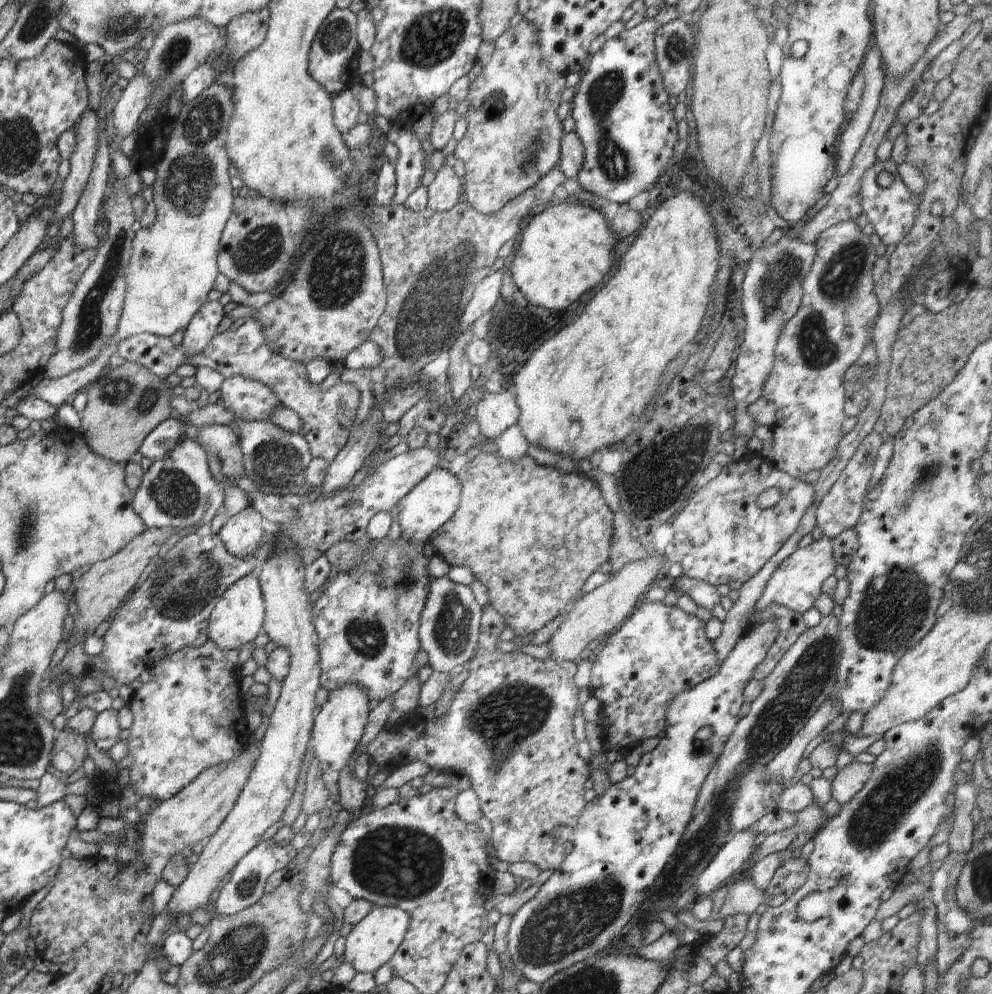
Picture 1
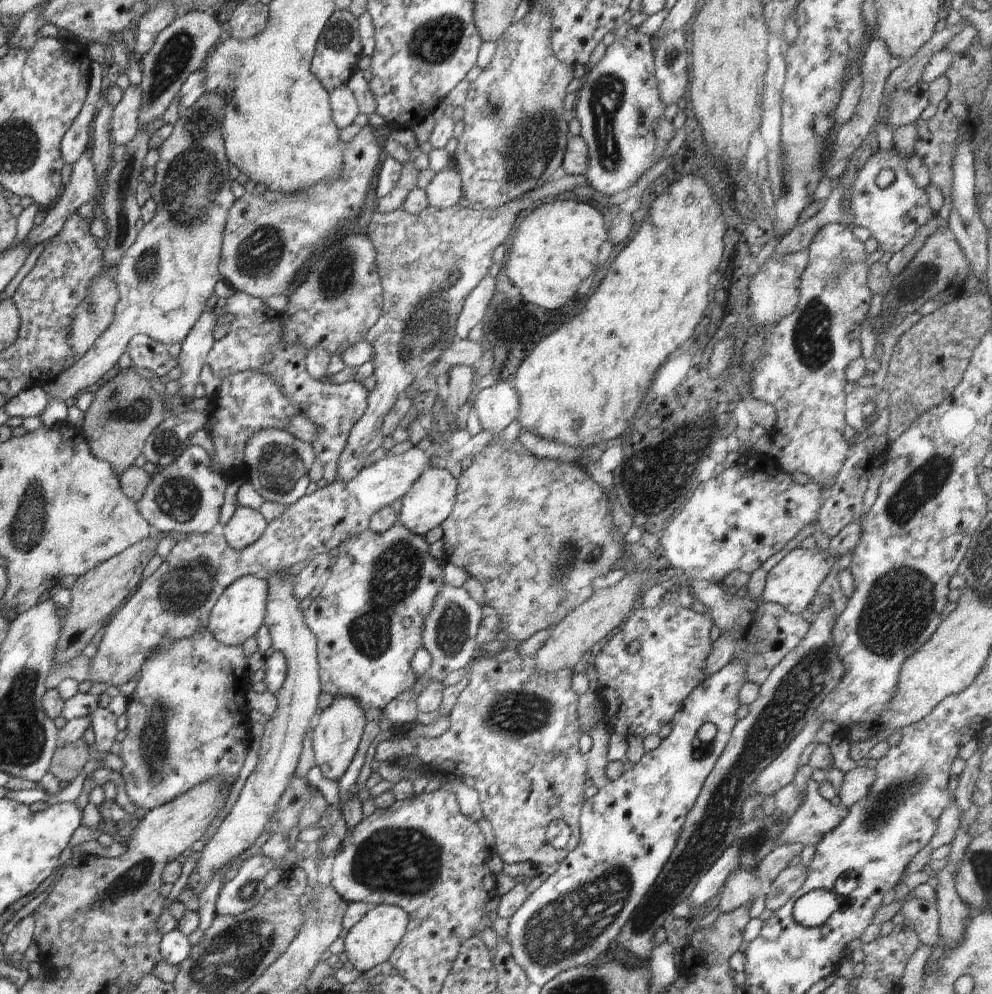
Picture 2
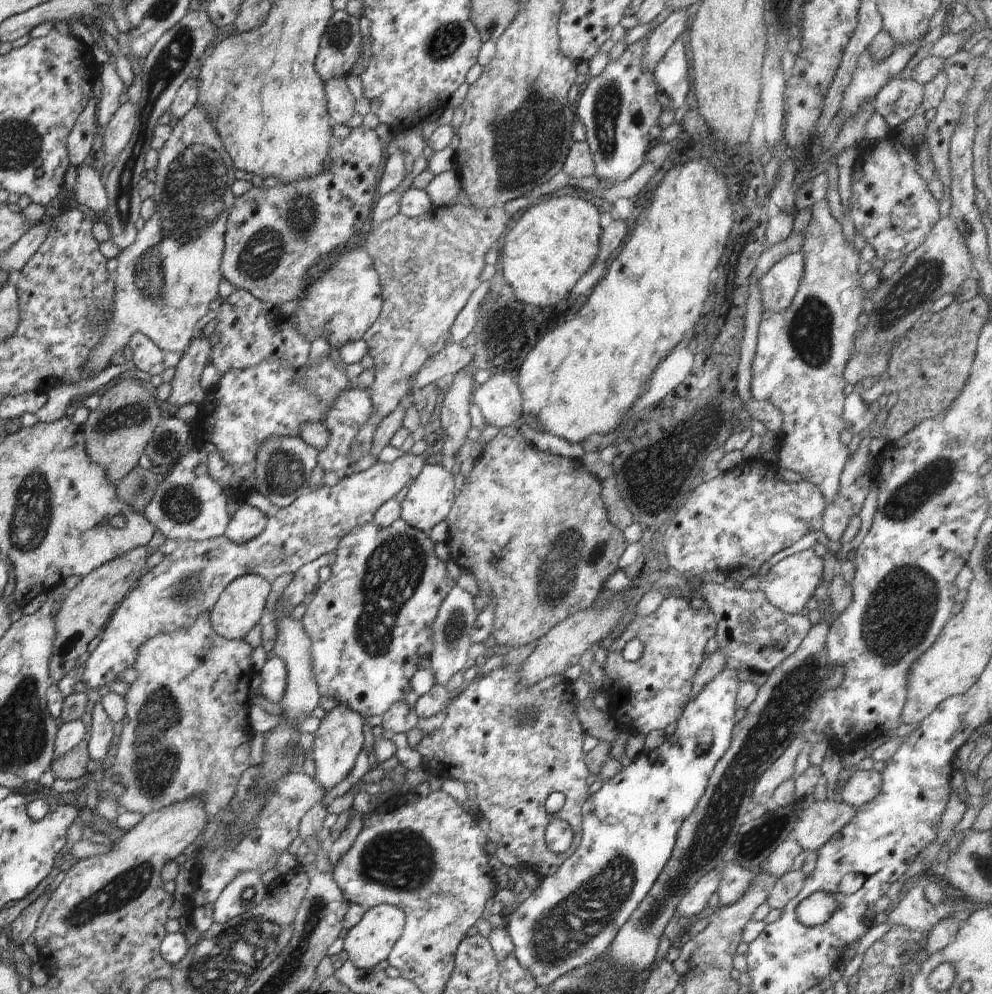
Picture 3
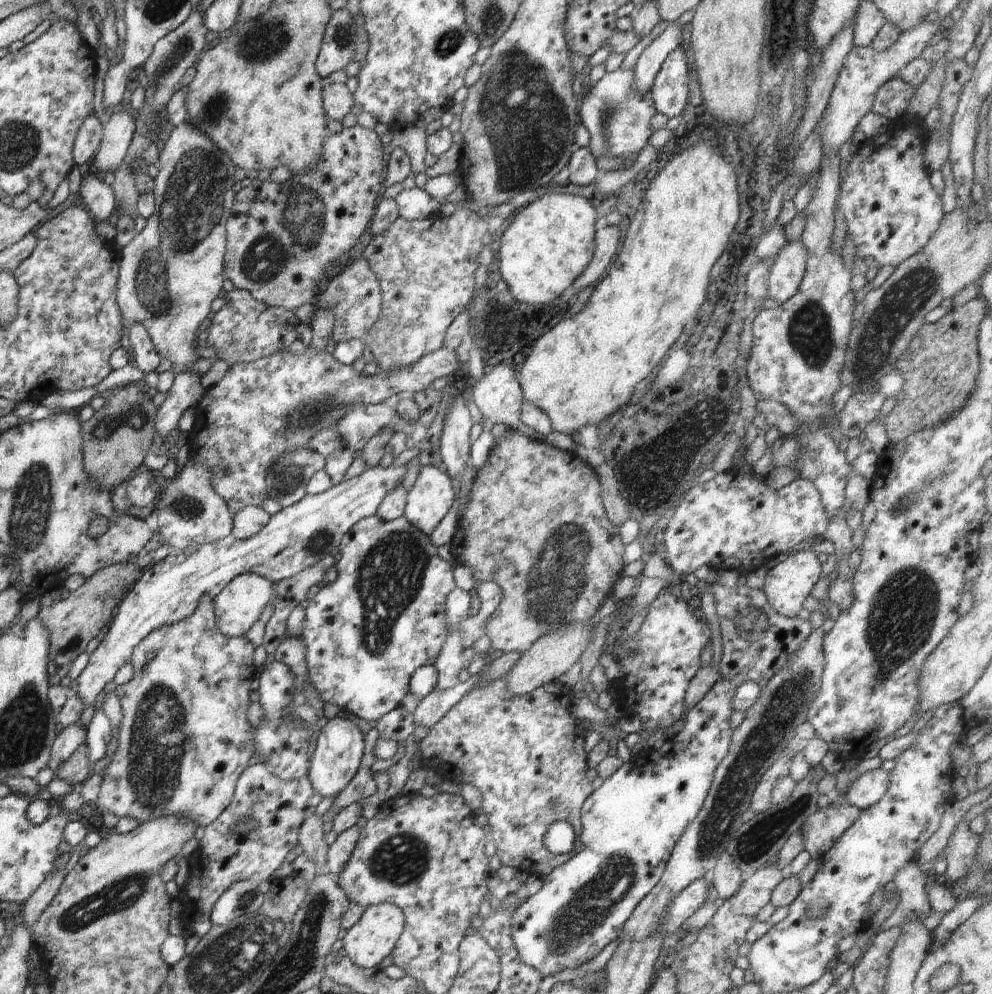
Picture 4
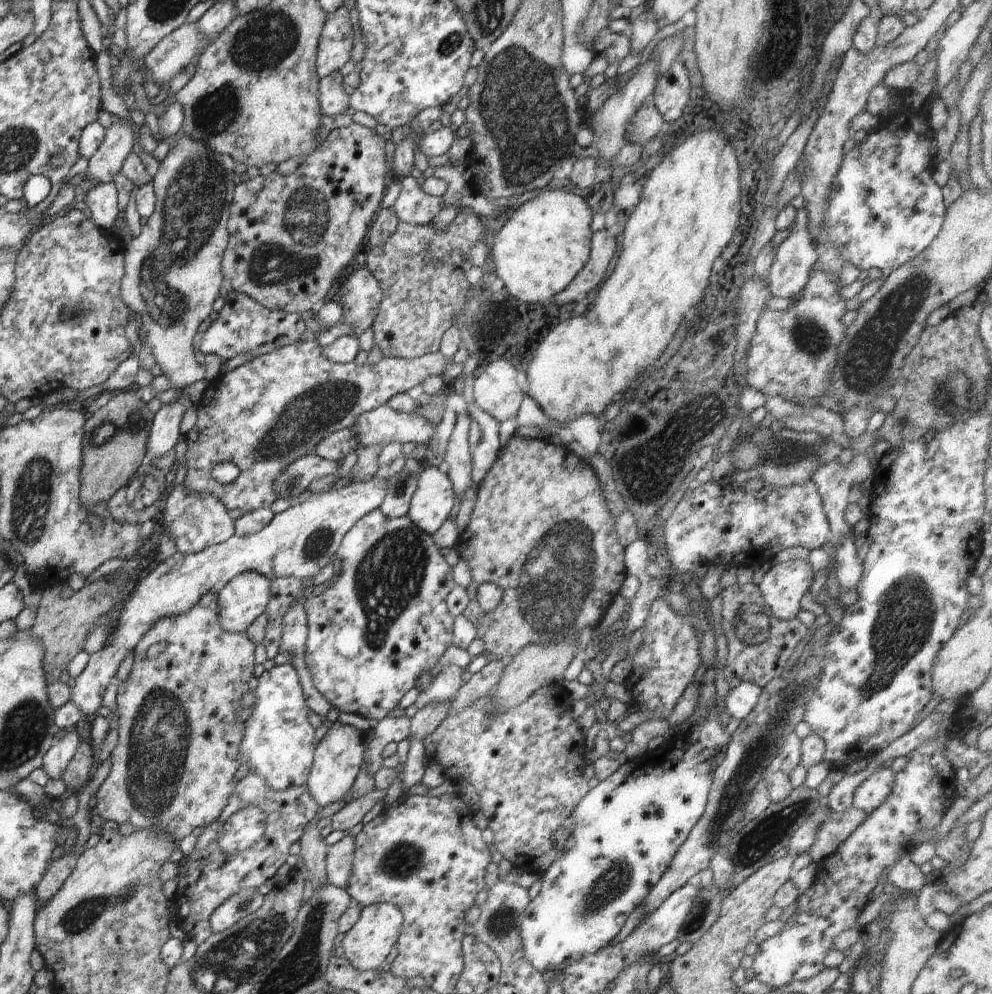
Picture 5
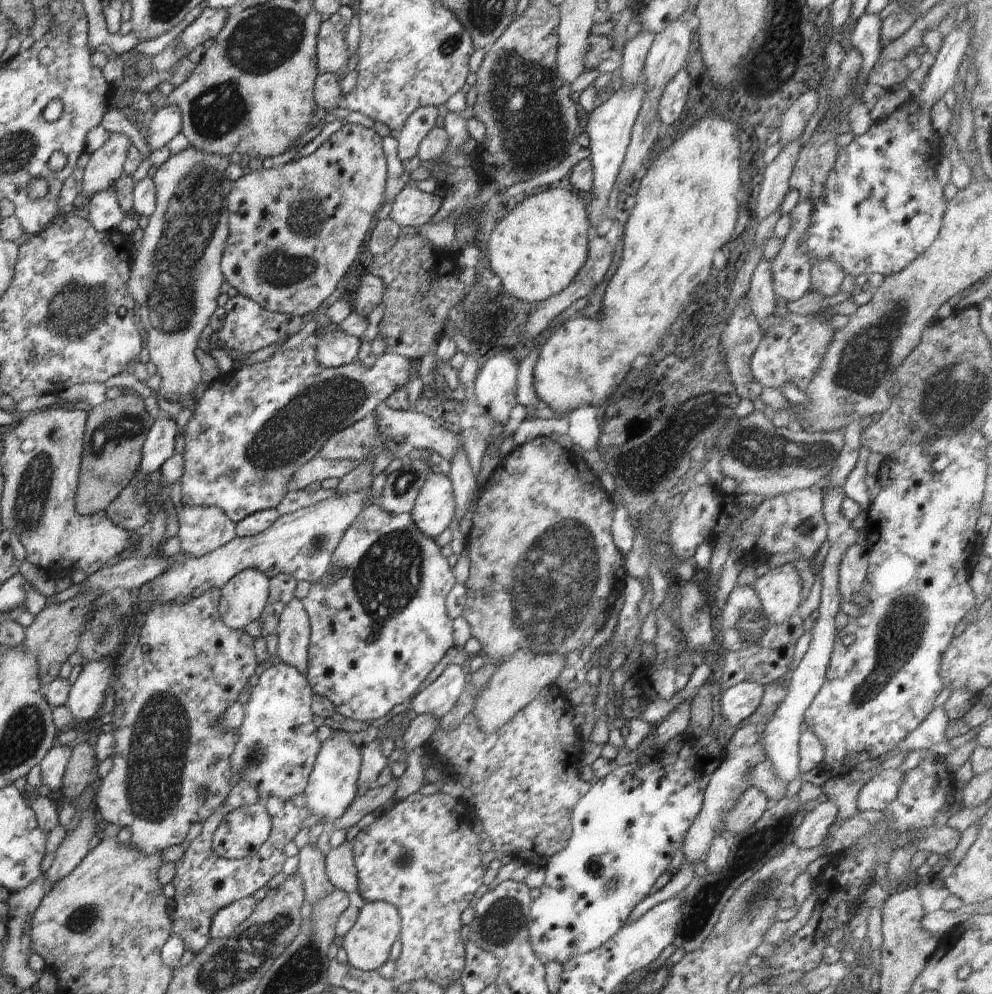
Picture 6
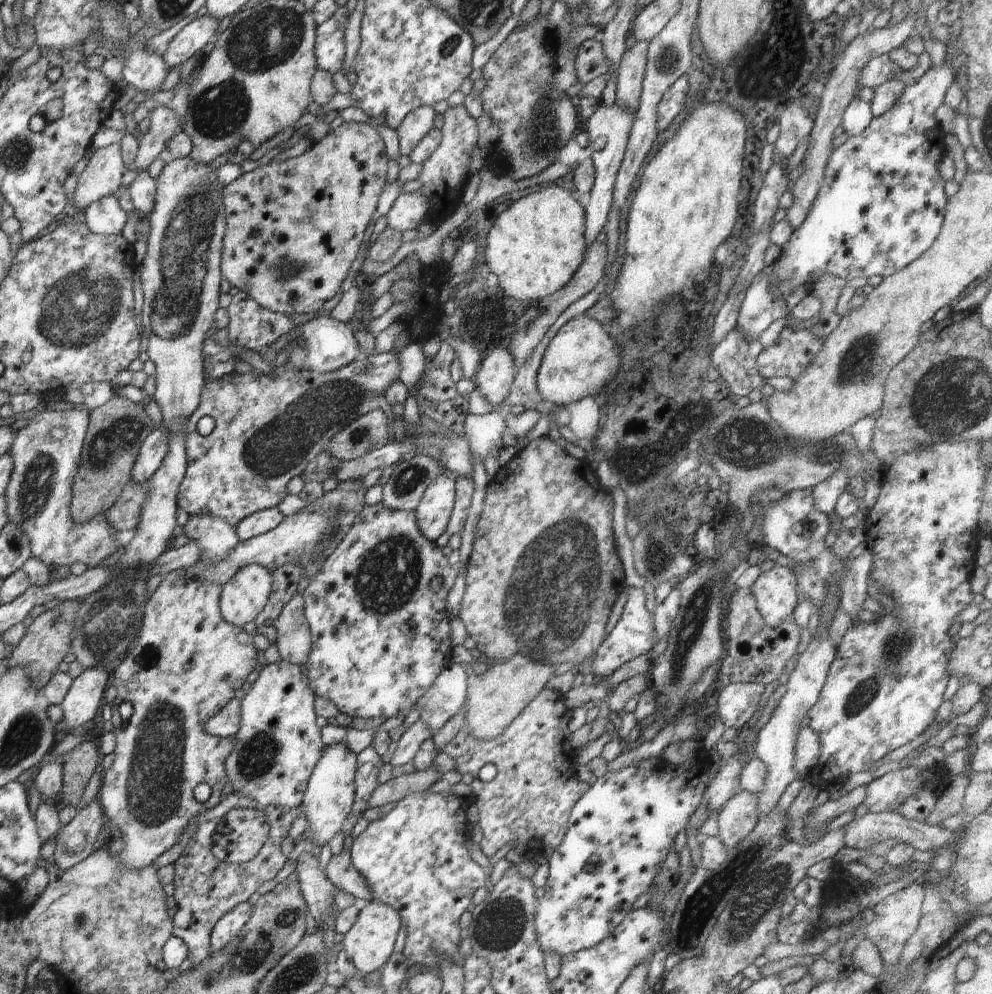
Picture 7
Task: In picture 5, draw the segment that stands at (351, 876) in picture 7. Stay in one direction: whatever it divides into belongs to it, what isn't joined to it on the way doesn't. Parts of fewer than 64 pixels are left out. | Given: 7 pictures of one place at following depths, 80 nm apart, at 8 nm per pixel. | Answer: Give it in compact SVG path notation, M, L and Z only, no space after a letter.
M349 834L327 849L327 880L334 886L345 889L351 875L355 855L355 838Z

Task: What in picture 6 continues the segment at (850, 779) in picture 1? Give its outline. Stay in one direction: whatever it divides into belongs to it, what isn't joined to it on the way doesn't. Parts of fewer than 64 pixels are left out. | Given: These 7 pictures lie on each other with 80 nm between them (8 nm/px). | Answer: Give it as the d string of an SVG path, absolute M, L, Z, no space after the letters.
M898 769L878 770L857 794L858 810L883 811L897 795L904 773Z

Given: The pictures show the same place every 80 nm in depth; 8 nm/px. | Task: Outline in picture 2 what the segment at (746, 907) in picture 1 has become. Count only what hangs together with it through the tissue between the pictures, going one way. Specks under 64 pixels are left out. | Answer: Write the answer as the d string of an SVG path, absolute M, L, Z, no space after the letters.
M734 869L724 883L718 907L722 913L729 913L741 906L755 905L750 918L756 918L765 909L765 898L770 885L770 881L764 882L749 869Z

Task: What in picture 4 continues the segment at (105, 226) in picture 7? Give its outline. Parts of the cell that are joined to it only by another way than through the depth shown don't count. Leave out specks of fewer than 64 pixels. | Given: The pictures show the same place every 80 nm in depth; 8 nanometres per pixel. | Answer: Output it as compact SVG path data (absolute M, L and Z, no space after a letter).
M89 168L84 169L82 177L78 193L83 206L86 205L88 210L94 214L96 223L112 221L116 199L110 184L104 182L100 175Z

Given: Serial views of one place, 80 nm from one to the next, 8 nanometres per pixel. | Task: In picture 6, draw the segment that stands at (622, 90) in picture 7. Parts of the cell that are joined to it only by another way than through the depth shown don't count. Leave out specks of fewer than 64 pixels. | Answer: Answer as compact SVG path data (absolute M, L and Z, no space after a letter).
M646 29L641 31L626 42L623 48L623 63L620 68L624 78L622 87L633 87L643 78L643 70L648 51L653 43L655 34Z

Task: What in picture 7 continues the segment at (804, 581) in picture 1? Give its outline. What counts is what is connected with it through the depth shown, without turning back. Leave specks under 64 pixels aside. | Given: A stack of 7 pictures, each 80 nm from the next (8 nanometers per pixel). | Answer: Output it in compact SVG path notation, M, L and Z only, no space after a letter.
M778 562L771 570L760 573L749 592L753 594L762 618L772 628L792 616L800 597L797 576L790 567Z

